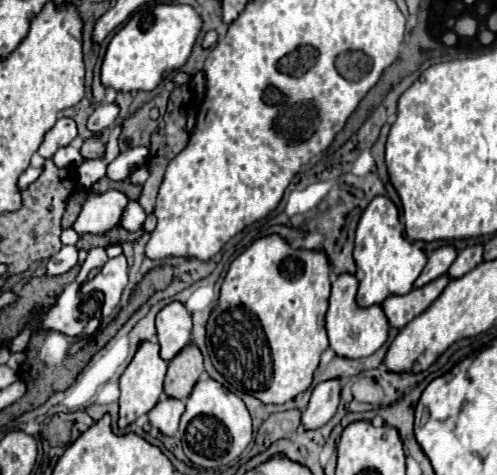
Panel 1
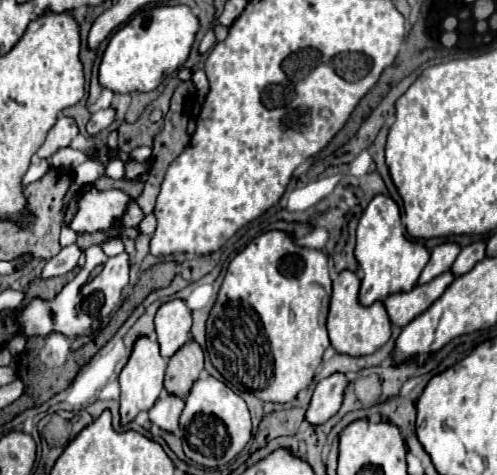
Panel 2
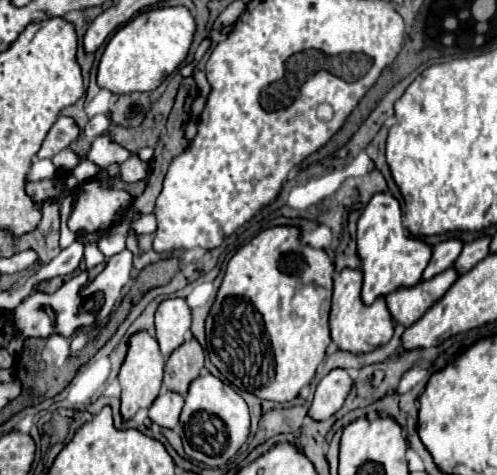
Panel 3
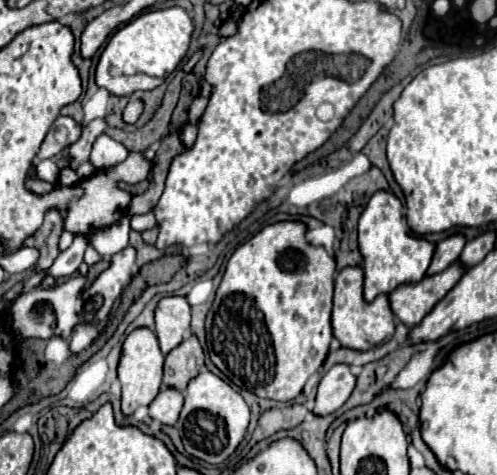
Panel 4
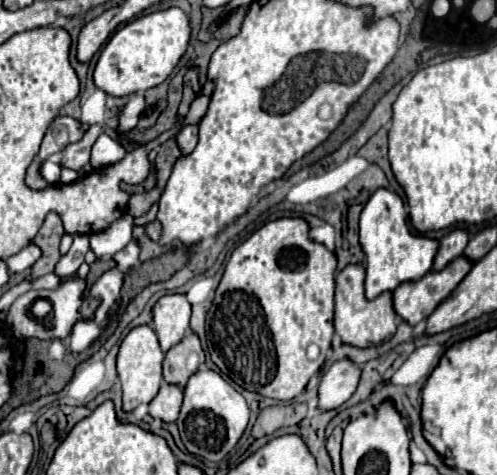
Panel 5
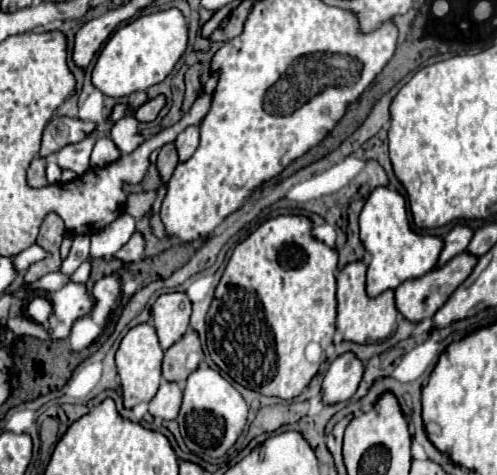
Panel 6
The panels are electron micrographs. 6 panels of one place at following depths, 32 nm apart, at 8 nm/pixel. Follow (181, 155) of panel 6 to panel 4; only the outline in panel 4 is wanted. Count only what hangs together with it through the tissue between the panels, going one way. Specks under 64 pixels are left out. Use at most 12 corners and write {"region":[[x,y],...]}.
{"region":[[187,123],[182,128],[180,142],[186,150],[194,146],[197,125]]}

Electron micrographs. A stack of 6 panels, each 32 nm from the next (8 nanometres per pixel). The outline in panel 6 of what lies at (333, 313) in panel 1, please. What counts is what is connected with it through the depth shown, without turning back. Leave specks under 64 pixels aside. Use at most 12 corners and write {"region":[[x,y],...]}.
{"region":[[366,264],[338,270],[336,328],[344,340],[396,332],[394,290],[370,298]]}

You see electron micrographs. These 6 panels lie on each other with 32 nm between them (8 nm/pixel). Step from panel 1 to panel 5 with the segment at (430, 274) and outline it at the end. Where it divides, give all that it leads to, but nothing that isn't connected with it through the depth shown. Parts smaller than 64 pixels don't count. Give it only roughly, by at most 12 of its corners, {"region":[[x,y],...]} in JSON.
{"region":[[462,228],[440,240],[434,266],[444,268],[452,256],[460,256],[470,236]]}

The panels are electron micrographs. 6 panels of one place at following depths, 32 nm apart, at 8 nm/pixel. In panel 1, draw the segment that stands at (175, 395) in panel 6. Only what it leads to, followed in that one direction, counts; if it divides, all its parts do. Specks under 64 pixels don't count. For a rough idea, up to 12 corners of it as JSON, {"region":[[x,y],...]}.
{"region":[[164,394],[148,412],[166,436],[178,430],[184,402]]}

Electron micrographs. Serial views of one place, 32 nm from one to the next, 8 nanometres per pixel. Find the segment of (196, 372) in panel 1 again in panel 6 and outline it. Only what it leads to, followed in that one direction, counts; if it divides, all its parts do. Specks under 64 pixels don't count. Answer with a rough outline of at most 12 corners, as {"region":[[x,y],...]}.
{"region":[[196,330],[172,344],[162,376],[184,382],[204,360]]}

